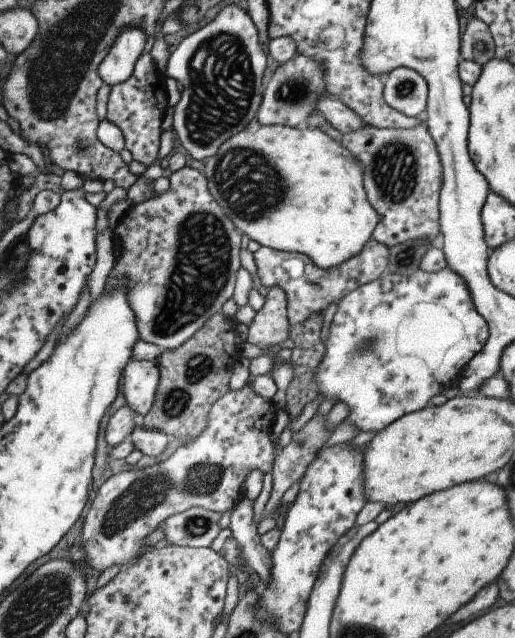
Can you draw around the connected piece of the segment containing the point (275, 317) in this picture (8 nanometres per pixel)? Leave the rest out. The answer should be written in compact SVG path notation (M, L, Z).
M272 286L266 293L262 307L255 311L254 317L247 325L245 341L268 349L281 344L288 337L286 296L281 287Z

